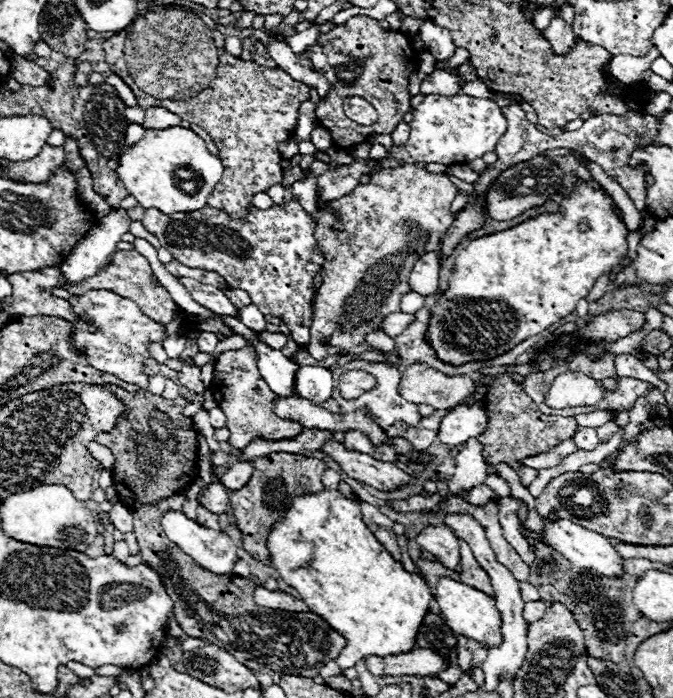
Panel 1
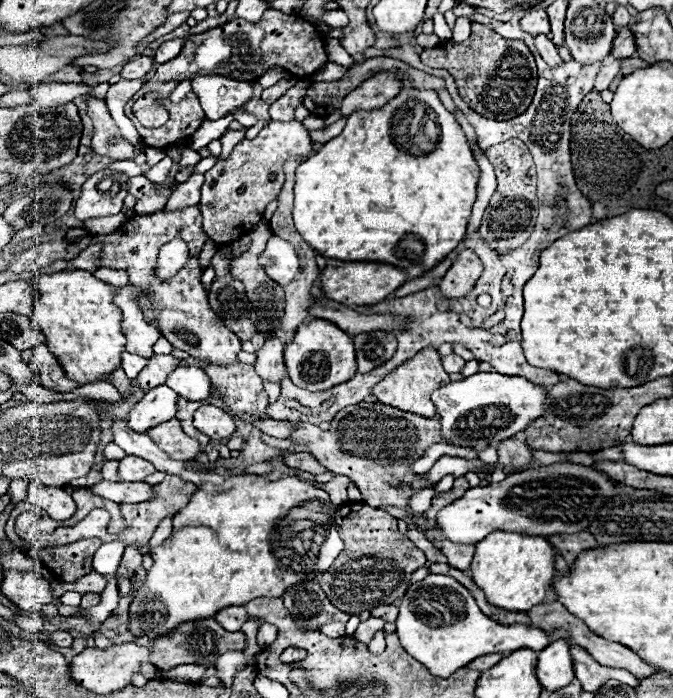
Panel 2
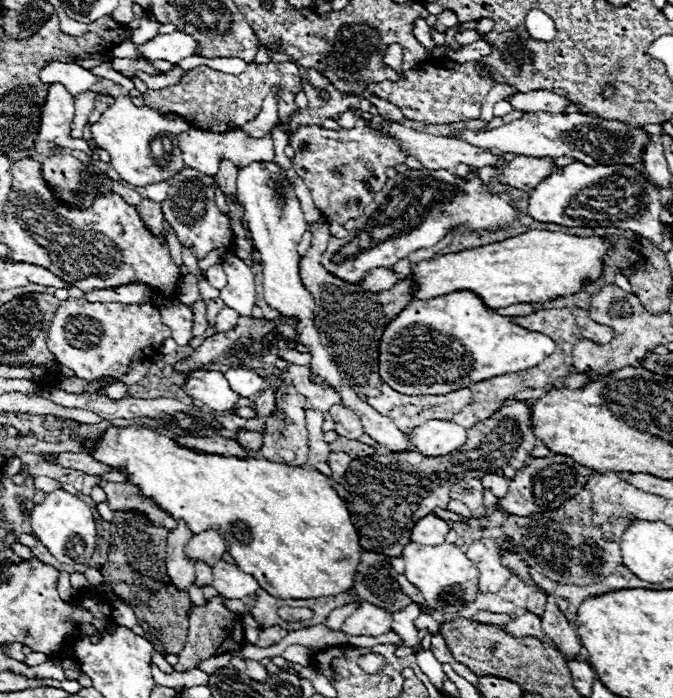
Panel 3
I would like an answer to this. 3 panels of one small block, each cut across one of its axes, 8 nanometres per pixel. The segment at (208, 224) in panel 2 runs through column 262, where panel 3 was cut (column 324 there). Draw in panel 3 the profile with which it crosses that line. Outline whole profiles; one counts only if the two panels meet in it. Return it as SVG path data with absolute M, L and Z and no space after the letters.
M316 124L298 126L290 132L288 144L296 152L292 166L312 192L314 204L324 216L336 220L338 224L360 216L388 180L384 170L388 166L404 164L408 158L392 136L386 136L372 126L358 126L350 130L326 130Z

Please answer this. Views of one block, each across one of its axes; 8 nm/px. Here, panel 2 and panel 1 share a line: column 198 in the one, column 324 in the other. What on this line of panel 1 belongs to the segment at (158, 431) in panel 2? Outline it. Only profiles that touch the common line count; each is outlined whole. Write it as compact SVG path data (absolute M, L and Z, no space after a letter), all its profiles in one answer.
M334 440L324 442L322 452L332 456L350 478L364 482L376 490L392 492L392 490L398 490L402 484L410 484L410 486L414 484L412 478L400 468L396 468L392 462L380 462L380 460L374 460L372 456L350 452Z

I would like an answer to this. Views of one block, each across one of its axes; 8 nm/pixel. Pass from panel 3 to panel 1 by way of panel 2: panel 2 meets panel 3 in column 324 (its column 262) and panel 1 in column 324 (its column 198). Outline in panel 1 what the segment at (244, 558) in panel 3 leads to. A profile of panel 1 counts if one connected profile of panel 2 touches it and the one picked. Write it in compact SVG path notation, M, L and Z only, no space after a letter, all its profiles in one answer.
M326 469L322 482L324 490L316 494L296 496L292 506L274 522L268 534L268 550L278 576L292 586L308 608L328 620L328 624L346 636L348 644L338 654L336 664L346 670L352 668L364 656L388 656L390 652L410 652L414 648L414 636L418 624L428 612L428 604L434 598L426 582L410 574L396 562L390 552L376 540L370 528L362 520L362 512L356 500L348 500L338 492L340 476L332 469Z

